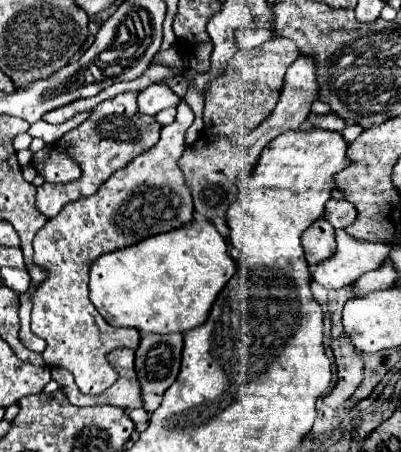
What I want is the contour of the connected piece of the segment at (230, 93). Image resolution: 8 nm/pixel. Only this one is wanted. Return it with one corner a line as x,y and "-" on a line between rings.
277,37
261,47
251,51
237,53
215,79
209,81
203,109
205,131
213,135
229,137
233,133
249,135
255,127
259,127
275,109
287,67
299,57
299,49
291,39

